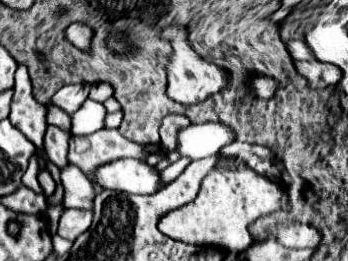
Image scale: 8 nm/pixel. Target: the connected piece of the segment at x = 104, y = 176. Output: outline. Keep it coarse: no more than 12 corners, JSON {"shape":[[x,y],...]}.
{"shape":[[117,159],[97,169],[105,189],[157,193],[161,173],[139,159]]}

